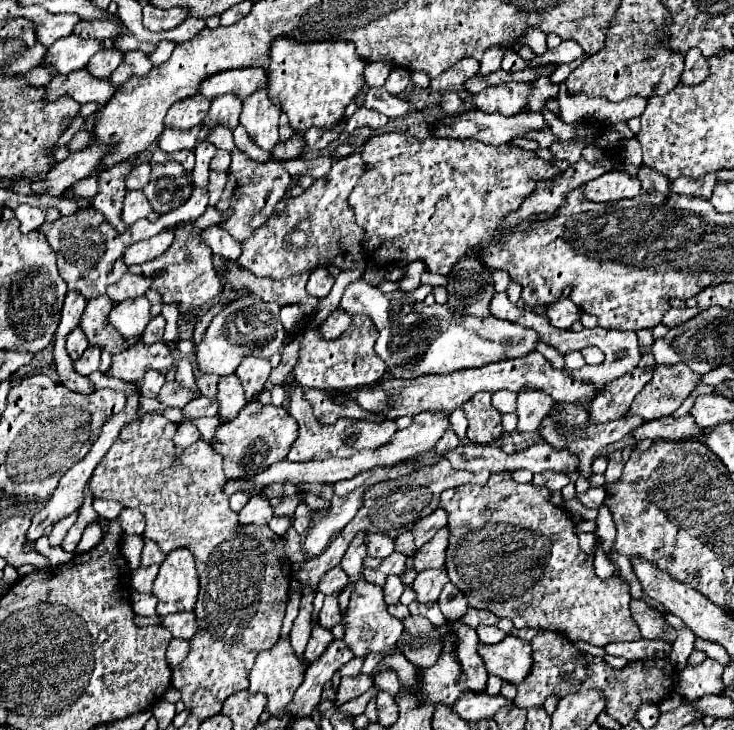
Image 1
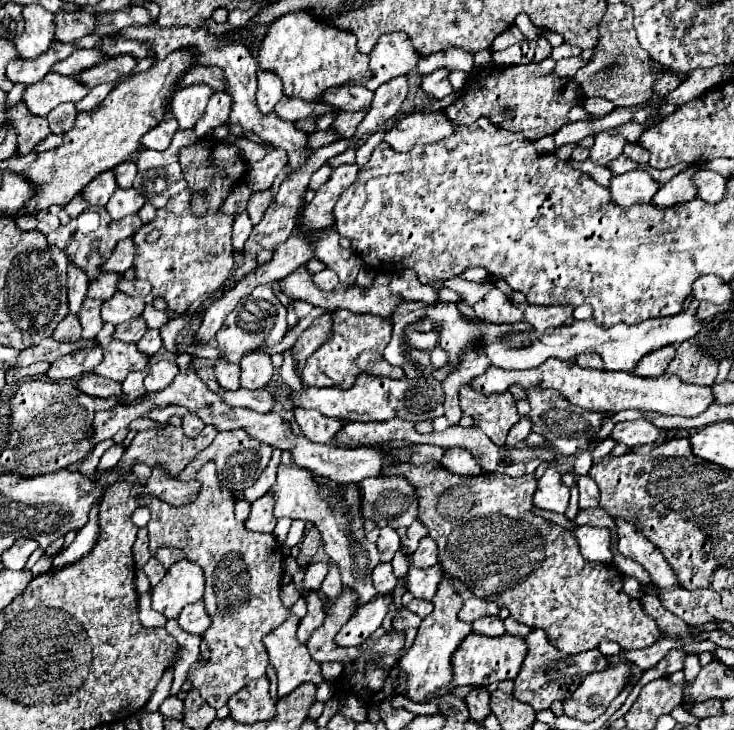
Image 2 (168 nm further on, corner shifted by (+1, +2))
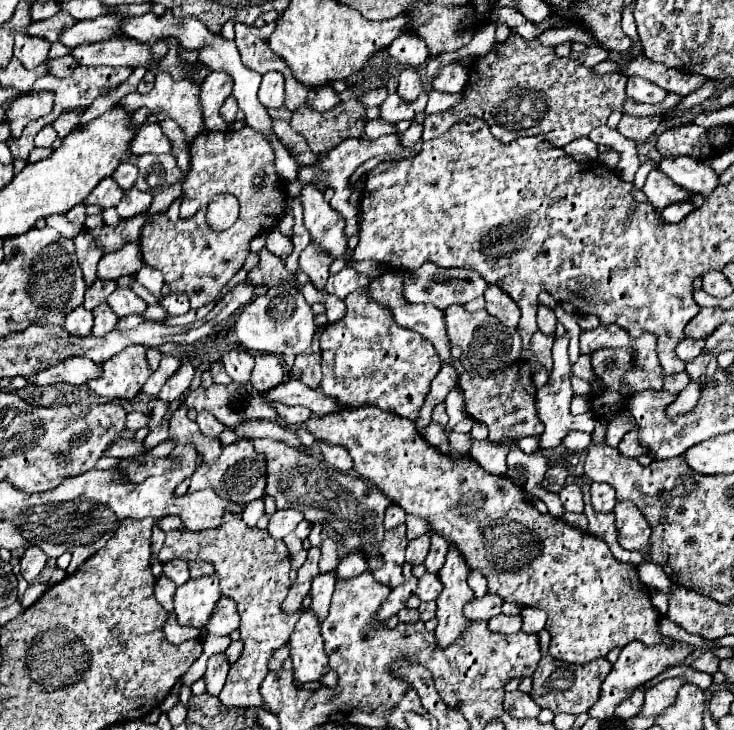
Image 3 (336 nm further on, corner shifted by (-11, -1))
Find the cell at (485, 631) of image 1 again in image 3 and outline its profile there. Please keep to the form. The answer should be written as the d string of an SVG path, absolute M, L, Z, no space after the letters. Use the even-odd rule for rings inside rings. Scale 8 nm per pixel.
M496 615L488 621L488 627L492 631L506 633L506 635L520 631L520 625L522 625L522 619L518 615Z

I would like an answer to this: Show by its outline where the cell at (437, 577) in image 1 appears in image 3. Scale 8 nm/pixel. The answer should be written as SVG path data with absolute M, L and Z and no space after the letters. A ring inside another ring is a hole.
M426 573L418 583L416 595L420 597L420 601L434 601L434 599L438 599L440 591L442 591L442 583L440 583L438 575Z

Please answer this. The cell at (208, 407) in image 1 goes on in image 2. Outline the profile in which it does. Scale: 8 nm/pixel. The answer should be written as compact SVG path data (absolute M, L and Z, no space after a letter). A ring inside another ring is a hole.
M258 388L258 390L236 390L236 392L224 392L222 394L224 404L228 406L244 406L250 408L254 412L272 412L272 404L274 398L270 396L270 392L266 388Z

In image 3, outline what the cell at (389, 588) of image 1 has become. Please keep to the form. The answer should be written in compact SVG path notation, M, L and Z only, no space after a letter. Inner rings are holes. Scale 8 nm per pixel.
M384 563L382 567L378 567L378 571L372 573L374 579L382 585L388 585L388 587L398 587L404 583L404 575L402 575L402 567L396 565L396 563Z

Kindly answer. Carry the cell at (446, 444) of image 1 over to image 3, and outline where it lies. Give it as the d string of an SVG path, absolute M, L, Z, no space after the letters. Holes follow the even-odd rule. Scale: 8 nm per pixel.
M454 305L444 311L448 323L448 335L452 345L462 347L462 365L472 375L496 375L502 373L508 365L518 361L522 351L522 337L514 327L504 327L496 317L488 315L486 309L476 313L466 313L464 307Z

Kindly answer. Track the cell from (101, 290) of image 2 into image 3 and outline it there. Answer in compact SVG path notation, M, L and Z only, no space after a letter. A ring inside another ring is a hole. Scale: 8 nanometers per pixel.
M96 279L96 281L86 289L84 307L86 307L88 311L92 311L94 307L106 303L106 299L112 295L114 289L116 289L116 281L100 281L100 279Z

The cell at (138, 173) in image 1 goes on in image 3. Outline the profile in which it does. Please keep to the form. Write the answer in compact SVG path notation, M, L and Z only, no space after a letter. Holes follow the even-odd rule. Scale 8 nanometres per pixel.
M120 163L118 169L116 169L114 175L112 175L112 179L114 179L114 181L118 183L118 187L124 189L124 191L128 191L128 189L134 187L136 177L138 177L138 169L136 169L132 163Z

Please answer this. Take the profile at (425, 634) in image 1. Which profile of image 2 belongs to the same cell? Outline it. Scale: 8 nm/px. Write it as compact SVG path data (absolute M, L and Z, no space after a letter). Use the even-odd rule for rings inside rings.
M400 606L398 612L396 612L396 616L394 616L394 628L402 630L402 632L406 632L408 628L418 628L420 622L422 622L422 618L416 616L416 614L412 614L404 606Z

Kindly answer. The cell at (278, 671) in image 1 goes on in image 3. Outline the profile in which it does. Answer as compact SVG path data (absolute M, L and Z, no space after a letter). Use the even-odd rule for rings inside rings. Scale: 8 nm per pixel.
M310 609L300 613L296 629L290 635L290 657L294 661L294 677L300 683L318 681L330 671L324 639L320 635L320 621Z

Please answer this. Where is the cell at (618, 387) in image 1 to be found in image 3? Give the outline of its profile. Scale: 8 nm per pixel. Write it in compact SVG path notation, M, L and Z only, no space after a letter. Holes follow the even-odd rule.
M684 339L678 343L676 347L676 355L682 359L682 361L690 361L694 359L696 355L700 355L700 351L704 349L704 343L706 339Z

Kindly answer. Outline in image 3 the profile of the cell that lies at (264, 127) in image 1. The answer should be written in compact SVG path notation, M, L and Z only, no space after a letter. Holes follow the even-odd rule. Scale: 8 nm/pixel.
M276 71L266 73L262 77L258 97L260 97L264 107L280 109L284 105L284 77L280 73L276 73Z

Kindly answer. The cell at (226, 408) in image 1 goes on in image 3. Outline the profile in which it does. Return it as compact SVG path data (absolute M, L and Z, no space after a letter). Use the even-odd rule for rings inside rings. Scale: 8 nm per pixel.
M232 349L222 355L222 363L226 367L226 373L236 381L236 383L248 383L250 373L254 367L254 355L246 349Z

